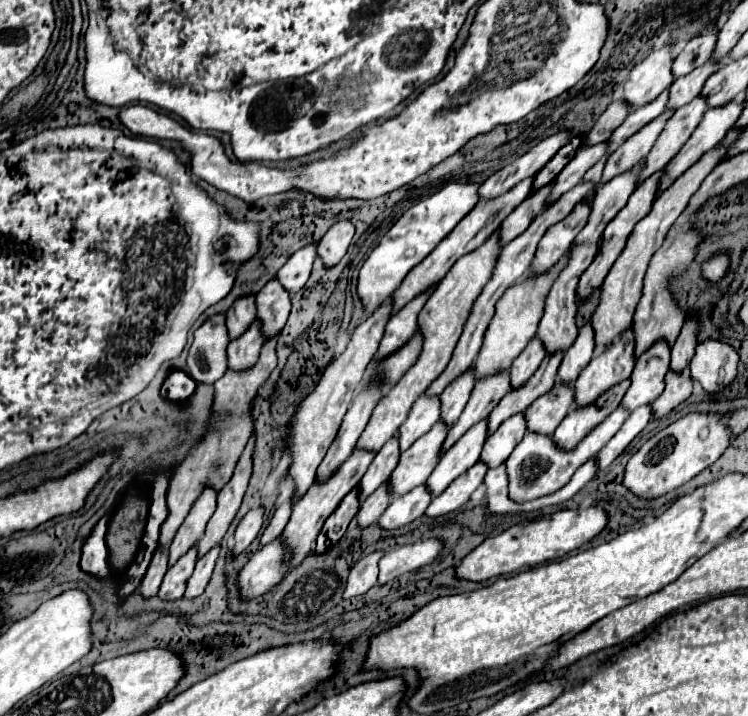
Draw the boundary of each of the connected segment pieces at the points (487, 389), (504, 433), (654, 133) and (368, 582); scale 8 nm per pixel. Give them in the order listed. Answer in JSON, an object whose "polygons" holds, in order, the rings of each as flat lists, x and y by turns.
{"polygons":[[[503,371,503,373,497,373,493,377,487,377,487,379,481,379,471,397,469,397,469,403,467,407,463,409,461,417,457,419,457,423,447,431,447,437,445,437,445,443,441,447,441,453,449,451,461,435,465,435,465,431,469,427,473,427,475,423,479,423,481,419,487,419,487,415,493,411,493,407,503,399,503,395,507,395,511,391,509,387,509,373]],[[523,415,509,417,505,423,501,423,501,427,493,435,489,435,489,439,485,439,485,447,481,451,479,461,483,461,487,467,499,467,501,463,507,461,507,457,511,455,511,451,523,439,525,433,527,433,525,417]],[[665,109,657,119,653,119,651,123,641,127,641,131,625,139,625,143,609,155,603,169,603,179,613,179,613,175,619,175,621,171,627,171,629,167,645,159,671,115,673,115,673,109]],[[373,551,355,563,355,567,349,573,349,581,347,581,343,599,363,595,377,583,377,563,379,563,381,555,383,555,381,551]]]}

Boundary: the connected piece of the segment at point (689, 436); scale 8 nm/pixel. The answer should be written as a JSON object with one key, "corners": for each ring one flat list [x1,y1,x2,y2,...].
{"corners":[[691,413,657,435,653,435,627,463,623,487,641,499,655,499,691,481,703,469,713,465,729,445,731,431,719,423,719,415]]}

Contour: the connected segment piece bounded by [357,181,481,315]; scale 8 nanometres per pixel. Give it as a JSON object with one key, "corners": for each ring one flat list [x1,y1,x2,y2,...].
{"corners":[[451,181,445,187,441,187,437,193,433,193,427,199,421,199,417,205,407,209,399,221,385,233,385,237,379,241,379,245,369,253,365,259,361,271,359,271,359,297,367,309,367,315,373,313,387,297,395,293,395,289,401,285,403,277,409,273,411,267,421,263,429,251,435,249,435,245,449,235,449,231,477,205,481,183,461,183]]}

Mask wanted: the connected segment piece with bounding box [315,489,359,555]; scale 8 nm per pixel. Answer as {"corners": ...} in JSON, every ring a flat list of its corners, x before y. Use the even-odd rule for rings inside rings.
{"corners":[[353,489,343,501,341,505,335,509,335,513,325,521,323,531,317,537,317,547,315,553,321,555,323,551,329,551,329,547,333,547,347,531,351,519,355,517,355,513,359,511,359,503,357,503,357,489]]}

